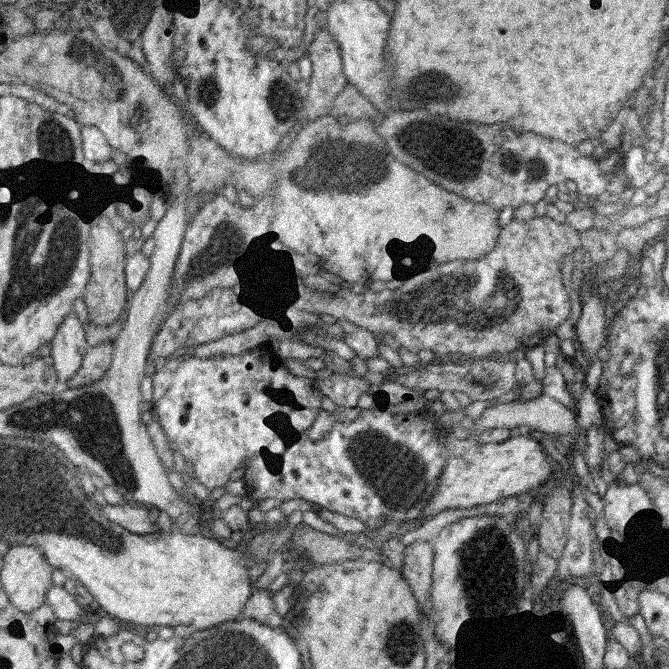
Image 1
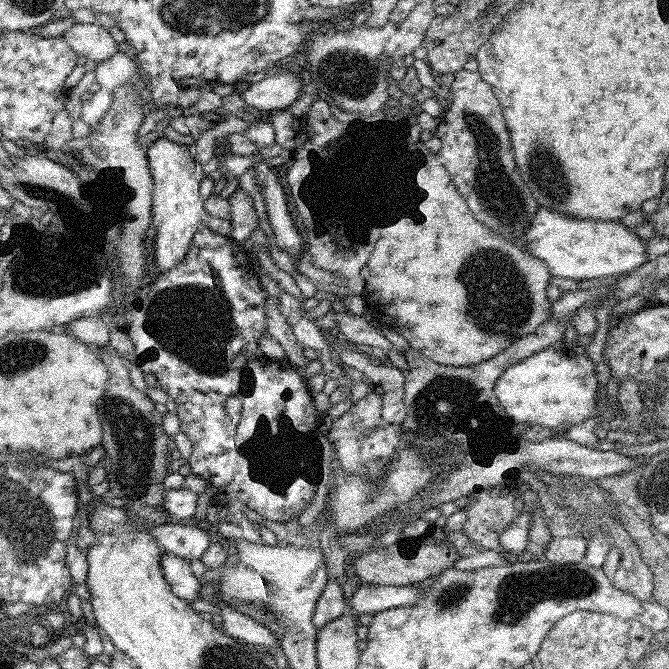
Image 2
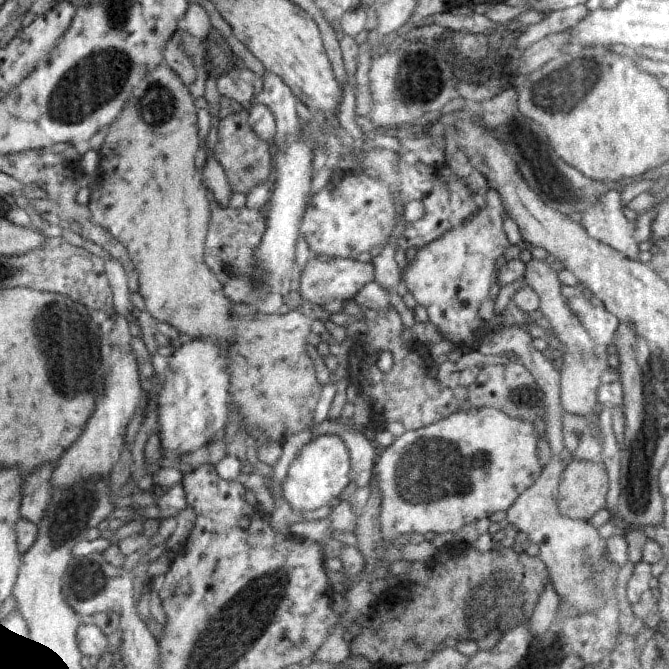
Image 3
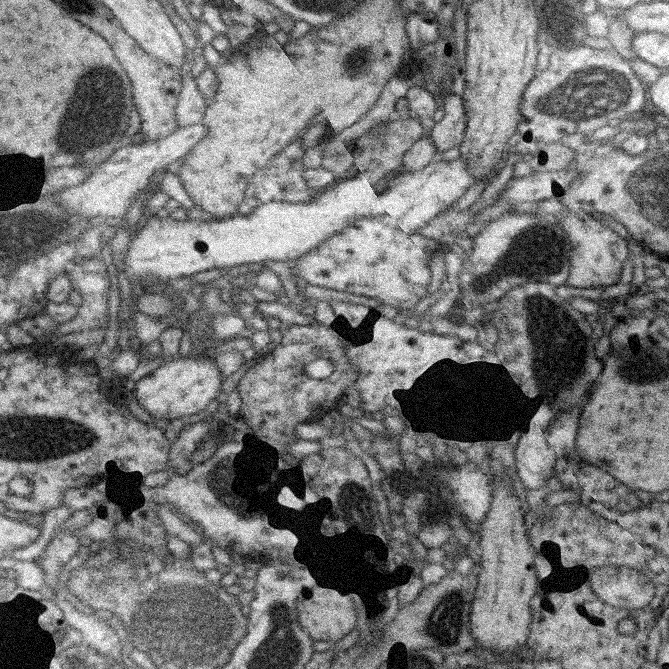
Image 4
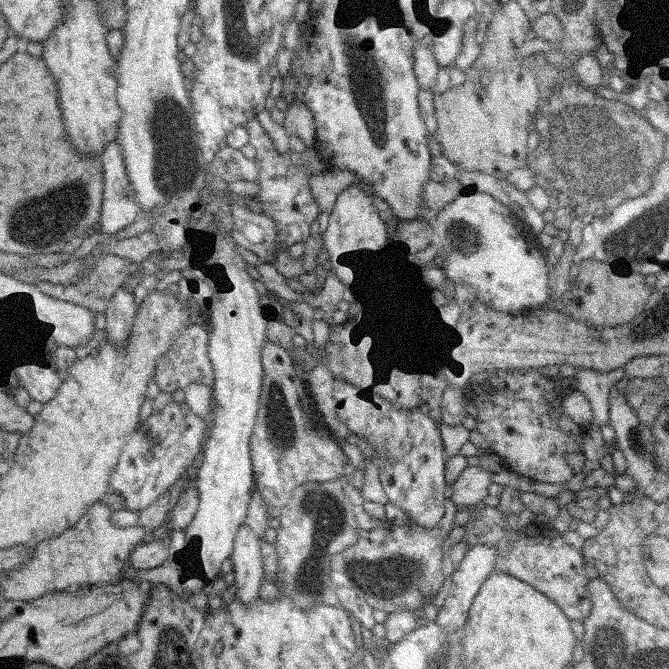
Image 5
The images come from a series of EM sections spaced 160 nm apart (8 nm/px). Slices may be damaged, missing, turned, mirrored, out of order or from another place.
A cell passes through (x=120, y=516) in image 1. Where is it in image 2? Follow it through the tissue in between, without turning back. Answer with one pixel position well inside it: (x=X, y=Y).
(x=178, y=574)

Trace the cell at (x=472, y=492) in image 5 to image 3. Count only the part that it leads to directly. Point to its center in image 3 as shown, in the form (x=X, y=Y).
(x=580, y=378)

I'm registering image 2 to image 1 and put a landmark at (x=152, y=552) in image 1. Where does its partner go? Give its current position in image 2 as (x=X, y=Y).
(x=152, y=581)

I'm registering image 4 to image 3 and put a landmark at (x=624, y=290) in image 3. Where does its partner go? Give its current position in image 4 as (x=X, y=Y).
(x=502, y=516)

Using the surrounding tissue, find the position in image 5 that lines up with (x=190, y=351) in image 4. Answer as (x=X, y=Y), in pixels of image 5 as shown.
(x=326, y=239)

